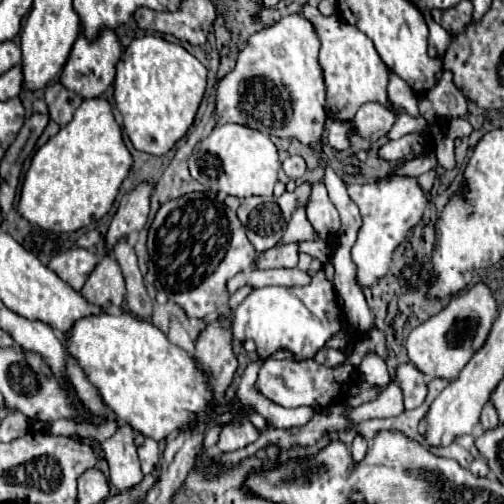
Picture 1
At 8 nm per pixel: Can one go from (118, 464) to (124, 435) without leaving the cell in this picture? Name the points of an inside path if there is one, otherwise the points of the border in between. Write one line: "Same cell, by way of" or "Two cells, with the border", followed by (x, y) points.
Same cell, by way of (117, 454)

